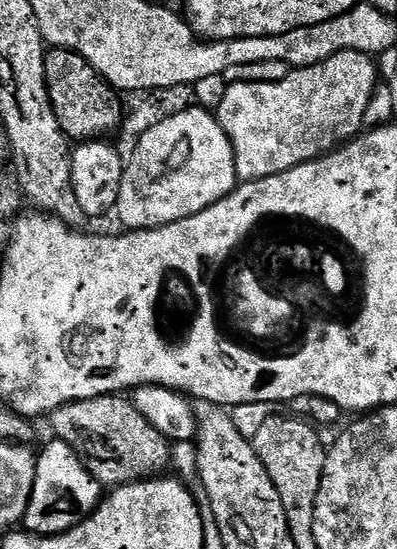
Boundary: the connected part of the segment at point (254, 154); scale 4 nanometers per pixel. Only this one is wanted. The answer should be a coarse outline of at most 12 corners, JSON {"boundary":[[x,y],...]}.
{"boundary":[[339,51],[230,84],[217,118],[239,179],[360,134],[376,60]]}

